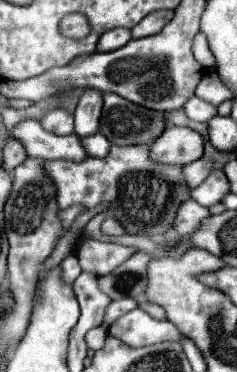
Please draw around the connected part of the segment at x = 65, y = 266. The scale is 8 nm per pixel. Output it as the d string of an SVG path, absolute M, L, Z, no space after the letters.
M70 253L70 255L60 263L60 267L62 267L62 279L68 281L68 283L74 283L74 279L76 279L76 277L80 275L80 271L82 271L74 253Z

